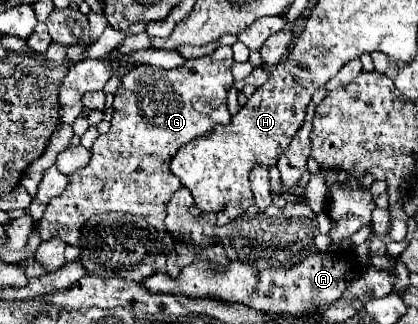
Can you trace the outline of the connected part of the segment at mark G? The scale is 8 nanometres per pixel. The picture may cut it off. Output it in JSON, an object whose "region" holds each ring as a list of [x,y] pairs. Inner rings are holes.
{"region":[[[218,48],[212,56],[202,56],[196,60],[186,60],[184,68],[178,70],[162,70],[162,68],[146,68],[138,66],[130,76],[124,76],[116,94],[114,94],[114,114],[110,122],[110,130],[100,134],[92,146],[92,158],[86,166],[68,176],[70,184],[66,190],[52,198],[46,206],[42,220],[36,224],[36,232],[42,240],[58,236],[64,244],[78,244],[78,232],[82,224],[96,214],[102,212],[122,212],[122,214],[140,214],[146,218],[150,226],[158,232],[166,234],[164,218],[168,200],[182,188],[182,182],[170,172],[170,160],[176,150],[190,140],[208,134],[216,124],[228,124],[230,112],[226,104],[226,90],[232,84],[230,68],[234,64],[232,48]]]}

